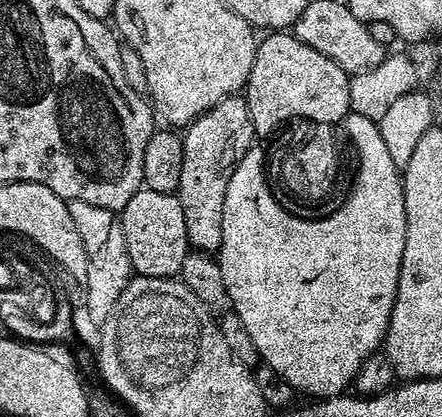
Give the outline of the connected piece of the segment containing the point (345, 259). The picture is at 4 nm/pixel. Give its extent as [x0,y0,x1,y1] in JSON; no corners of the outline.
[216,140,406,400]

